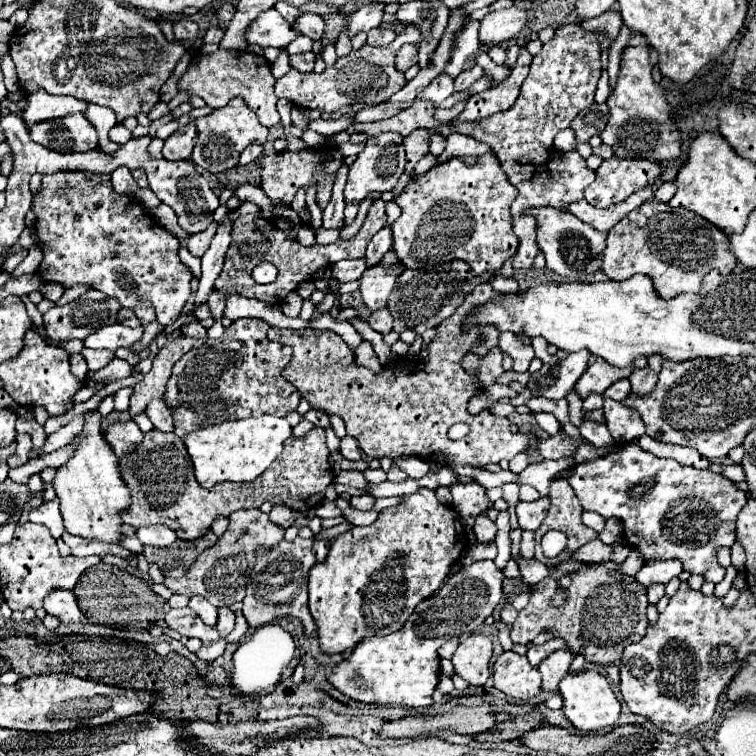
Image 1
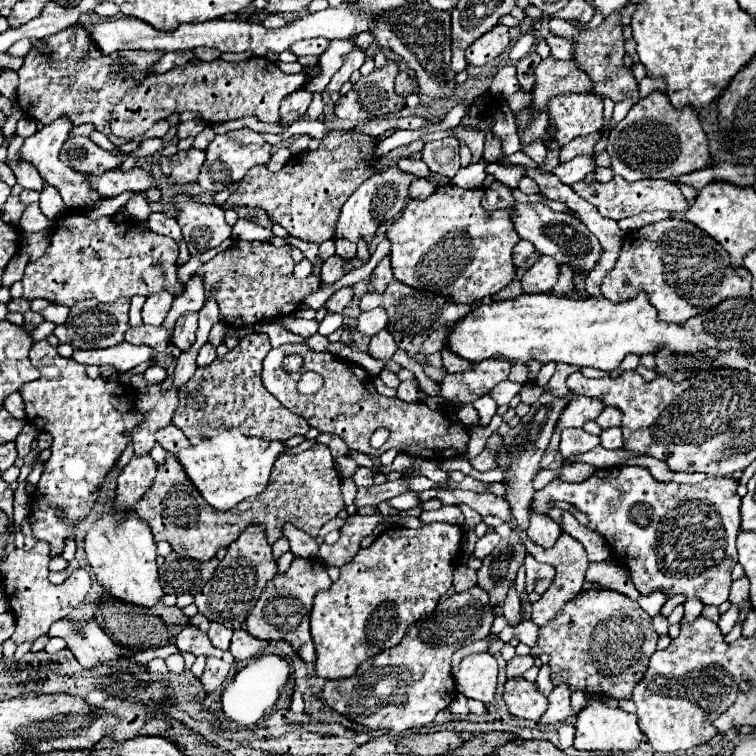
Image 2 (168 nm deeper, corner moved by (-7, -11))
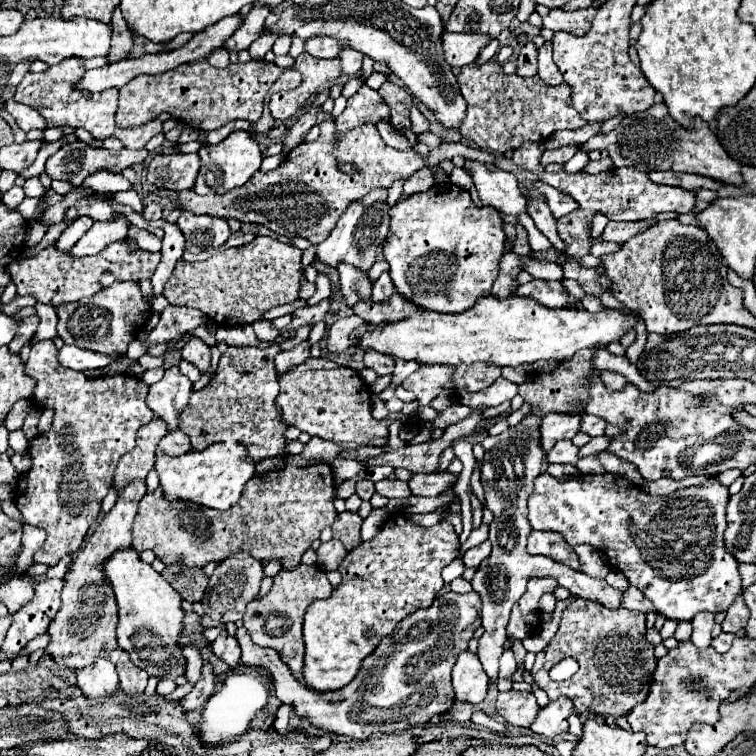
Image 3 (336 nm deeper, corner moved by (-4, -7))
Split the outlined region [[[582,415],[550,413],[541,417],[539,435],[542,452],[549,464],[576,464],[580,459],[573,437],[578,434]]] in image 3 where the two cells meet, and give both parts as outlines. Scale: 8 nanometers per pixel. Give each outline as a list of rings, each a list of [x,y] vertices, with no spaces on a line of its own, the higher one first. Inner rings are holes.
[[[550,413],[541,417],[539,435],[542,452],[551,450],[552,445],[564,439],[572,440],[578,434],[582,415]]]
[[[564,439],[552,445],[551,450],[545,453],[545,460],[549,464],[576,464],[578,458],[577,448],[572,440]]]

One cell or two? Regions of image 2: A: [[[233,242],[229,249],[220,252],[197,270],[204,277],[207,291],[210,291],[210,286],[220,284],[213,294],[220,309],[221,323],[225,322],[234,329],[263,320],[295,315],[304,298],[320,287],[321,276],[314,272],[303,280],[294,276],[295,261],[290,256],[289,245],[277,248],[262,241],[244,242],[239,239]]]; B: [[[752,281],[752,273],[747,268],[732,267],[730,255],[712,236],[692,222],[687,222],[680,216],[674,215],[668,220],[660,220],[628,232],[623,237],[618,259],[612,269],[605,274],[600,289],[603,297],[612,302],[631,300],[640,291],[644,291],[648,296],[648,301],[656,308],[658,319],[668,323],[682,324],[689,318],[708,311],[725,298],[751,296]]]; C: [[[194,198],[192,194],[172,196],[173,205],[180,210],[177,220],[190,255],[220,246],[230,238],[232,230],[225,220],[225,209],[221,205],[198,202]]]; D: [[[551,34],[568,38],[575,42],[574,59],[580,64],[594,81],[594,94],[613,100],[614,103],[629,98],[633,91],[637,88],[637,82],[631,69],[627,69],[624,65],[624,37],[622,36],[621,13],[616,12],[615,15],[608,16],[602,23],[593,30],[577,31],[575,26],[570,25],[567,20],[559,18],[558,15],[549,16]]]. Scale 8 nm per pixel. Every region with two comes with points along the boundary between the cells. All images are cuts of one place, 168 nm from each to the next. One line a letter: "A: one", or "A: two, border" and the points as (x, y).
A: one
B: one
C: one
D: one

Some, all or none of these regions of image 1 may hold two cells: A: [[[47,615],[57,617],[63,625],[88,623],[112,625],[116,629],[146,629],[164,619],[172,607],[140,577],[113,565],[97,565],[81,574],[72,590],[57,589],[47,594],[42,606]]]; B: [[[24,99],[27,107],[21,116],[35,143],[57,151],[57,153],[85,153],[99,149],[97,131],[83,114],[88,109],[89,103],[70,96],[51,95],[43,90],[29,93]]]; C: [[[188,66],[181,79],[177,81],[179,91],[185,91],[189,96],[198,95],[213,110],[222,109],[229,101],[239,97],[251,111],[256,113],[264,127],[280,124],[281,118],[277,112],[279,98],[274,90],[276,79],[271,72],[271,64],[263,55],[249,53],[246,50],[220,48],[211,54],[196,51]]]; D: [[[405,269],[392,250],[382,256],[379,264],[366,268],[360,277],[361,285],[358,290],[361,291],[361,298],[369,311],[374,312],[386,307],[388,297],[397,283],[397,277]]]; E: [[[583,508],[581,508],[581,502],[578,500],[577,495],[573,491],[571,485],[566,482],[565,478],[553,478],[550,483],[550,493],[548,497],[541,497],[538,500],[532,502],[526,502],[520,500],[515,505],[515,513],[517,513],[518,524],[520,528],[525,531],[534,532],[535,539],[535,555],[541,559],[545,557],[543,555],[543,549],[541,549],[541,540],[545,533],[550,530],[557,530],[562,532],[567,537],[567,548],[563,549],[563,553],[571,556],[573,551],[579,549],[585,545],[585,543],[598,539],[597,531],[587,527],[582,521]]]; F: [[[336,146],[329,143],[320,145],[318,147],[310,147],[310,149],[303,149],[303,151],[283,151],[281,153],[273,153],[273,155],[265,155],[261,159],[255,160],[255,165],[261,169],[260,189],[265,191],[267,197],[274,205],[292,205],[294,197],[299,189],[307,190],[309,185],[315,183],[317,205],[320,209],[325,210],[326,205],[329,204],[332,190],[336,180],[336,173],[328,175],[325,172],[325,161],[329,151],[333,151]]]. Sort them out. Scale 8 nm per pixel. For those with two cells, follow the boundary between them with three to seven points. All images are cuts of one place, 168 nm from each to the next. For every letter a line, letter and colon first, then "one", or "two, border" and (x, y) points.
A: two, border (72, 589), (76, 603), (87, 620)
B: two, border (82, 113), (76, 112), (43, 120), (30, 130)
C: one
D: one
E: two, border (549, 497), (548, 511), (534, 532)
F: one

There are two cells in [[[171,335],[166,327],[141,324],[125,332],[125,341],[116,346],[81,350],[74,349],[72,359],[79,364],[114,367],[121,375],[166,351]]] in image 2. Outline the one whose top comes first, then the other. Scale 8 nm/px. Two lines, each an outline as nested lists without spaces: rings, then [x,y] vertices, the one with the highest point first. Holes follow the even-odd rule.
[[[141,324],[139,326],[130,327],[125,332],[125,342],[132,345],[148,345],[155,349],[156,353],[166,351],[170,343],[171,335],[166,331],[166,327],[150,326]]]
[[[125,341],[108,348],[74,349],[73,353],[71,358],[79,364],[108,365],[114,367],[120,375],[132,370],[135,366],[142,364],[142,362],[158,356],[158,353],[151,346],[132,345]]]

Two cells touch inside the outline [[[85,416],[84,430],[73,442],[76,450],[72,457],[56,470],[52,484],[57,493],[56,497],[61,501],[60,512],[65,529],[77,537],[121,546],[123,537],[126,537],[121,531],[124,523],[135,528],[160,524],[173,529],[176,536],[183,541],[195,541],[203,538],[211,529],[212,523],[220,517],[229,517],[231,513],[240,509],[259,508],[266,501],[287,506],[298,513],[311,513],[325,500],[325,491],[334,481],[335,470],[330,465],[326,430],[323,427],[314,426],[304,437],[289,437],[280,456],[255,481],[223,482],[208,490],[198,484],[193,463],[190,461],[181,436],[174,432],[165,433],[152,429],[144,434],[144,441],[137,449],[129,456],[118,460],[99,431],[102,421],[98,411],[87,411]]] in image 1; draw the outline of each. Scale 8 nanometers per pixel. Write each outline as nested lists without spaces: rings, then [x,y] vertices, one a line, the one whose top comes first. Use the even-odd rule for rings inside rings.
[[[87,411],[86,425],[74,440],[74,454],[56,470],[53,487],[61,501],[61,516],[67,532],[105,543],[120,545],[123,537],[122,514],[130,508],[132,496],[120,475],[119,460],[100,430],[102,421],[98,411]]]
[[[314,426],[304,437],[289,437],[285,441],[284,450],[273,464],[270,465],[255,481],[223,482],[210,490],[203,489],[195,478],[193,463],[185,448],[182,437],[174,432],[161,432],[152,429],[144,434],[144,441],[133,450],[129,456],[119,460],[120,475],[129,487],[132,496],[129,510],[122,514],[122,521],[135,528],[148,525],[165,525],[175,531],[176,536],[183,541],[195,541],[203,538],[211,529],[212,523],[220,517],[229,517],[240,509],[259,508],[262,503],[270,501],[289,507],[298,513],[311,513],[314,508],[325,500],[325,491],[334,481],[334,472],[330,465],[330,452],[326,445],[326,430]]]

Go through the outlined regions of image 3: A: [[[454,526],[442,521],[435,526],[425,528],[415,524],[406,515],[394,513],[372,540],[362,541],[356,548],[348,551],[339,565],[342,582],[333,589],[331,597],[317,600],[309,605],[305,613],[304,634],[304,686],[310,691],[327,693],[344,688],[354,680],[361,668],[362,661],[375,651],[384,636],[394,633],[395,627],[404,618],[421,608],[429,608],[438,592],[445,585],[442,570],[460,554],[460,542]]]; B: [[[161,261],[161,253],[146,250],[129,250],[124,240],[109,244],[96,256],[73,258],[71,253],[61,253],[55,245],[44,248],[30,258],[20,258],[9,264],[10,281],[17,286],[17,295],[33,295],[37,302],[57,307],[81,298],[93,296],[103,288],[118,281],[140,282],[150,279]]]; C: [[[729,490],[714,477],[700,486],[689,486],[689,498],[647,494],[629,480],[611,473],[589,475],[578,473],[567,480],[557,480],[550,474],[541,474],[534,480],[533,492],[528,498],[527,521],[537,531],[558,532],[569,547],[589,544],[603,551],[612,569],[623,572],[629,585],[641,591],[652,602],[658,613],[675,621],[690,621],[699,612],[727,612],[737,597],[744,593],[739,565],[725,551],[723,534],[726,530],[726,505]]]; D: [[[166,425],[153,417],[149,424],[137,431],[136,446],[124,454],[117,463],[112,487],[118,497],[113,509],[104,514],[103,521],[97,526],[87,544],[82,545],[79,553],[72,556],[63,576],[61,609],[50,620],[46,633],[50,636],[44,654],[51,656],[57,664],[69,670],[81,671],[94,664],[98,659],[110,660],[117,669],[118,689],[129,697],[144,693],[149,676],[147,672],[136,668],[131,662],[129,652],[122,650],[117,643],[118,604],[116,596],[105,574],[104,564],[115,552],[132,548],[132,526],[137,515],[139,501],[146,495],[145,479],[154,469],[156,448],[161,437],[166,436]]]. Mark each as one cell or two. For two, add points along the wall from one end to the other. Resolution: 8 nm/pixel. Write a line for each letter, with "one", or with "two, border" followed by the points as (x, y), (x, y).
A: one
B: one
C: one
D: two, border (143, 481), (131, 482), (119, 495)

